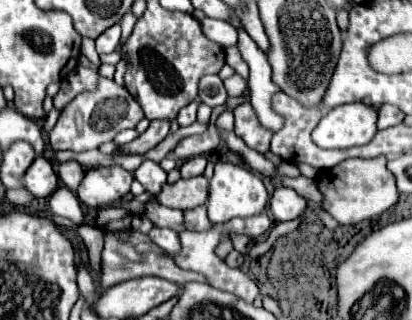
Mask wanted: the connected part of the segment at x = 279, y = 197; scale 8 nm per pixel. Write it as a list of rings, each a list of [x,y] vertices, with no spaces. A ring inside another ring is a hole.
[[[275,189],[275,193],[271,195],[271,201],[269,201],[269,209],[271,209],[271,215],[273,219],[279,223],[279,221],[291,221],[295,219],[297,215],[301,215],[305,209],[307,209],[307,203],[303,197],[299,197],[293,189]]]

